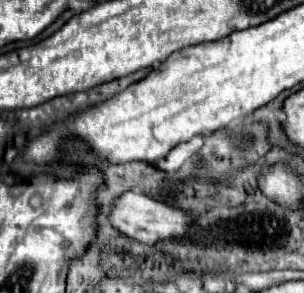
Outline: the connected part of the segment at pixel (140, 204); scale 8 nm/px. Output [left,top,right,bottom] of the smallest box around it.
[110,191,192,245]

